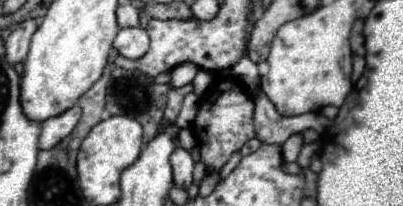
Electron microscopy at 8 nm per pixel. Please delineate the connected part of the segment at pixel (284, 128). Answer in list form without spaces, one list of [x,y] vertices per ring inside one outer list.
[[[258,87],[254,93],[254,129],[256,137],[262,143],[284,143],[290,135],[306,129],[316,129],[318,133],[324,133],[330,127],[330,119],[322,113],[304,113],[298,117],[282,117],[272,101],[262,93]]]

